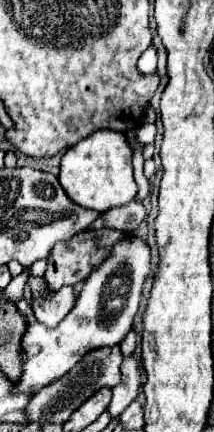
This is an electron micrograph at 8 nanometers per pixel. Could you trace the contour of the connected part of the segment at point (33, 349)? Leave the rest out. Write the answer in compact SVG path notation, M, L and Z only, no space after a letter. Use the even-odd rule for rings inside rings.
M126 234L112 246L110 254L84 280L74 308L56 328L42 326L26 306L26 300L18 302L18 310L22 310L22 314L28 318L28 330L22 338L24 372L18 382L20 392L42 388L62 378L88 350L108 344L120 344L124 340L138 312L144 284L152 276L150 258L150 246L146 244L146 240L134 234Z

